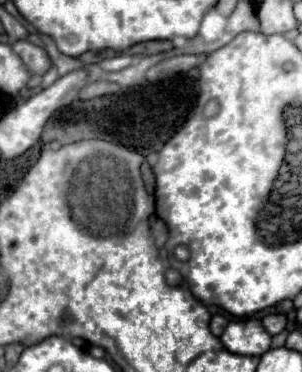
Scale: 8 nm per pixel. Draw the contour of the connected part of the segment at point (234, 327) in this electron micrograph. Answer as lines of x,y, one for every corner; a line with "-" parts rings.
241,320
229,322
221,334
221,342
233,354
243,356
261,356
271,346
271,336
261,328
259,320

